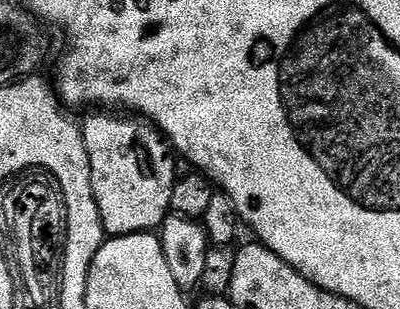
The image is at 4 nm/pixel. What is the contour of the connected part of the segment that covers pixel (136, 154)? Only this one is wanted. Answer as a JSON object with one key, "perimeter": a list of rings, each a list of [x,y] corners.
{"perimeter":[[[107,112],[92,114],[95,114],[92,118],[82,119],[81,129],[85,148],[89,152],[93,196],[97,200],[104,231],[111,236],[158,231],[163,221],[171,214],[171,197],[177,181],[174,172],[176,155],[173,153],[171,143],[146,118],[112,116]]]}

